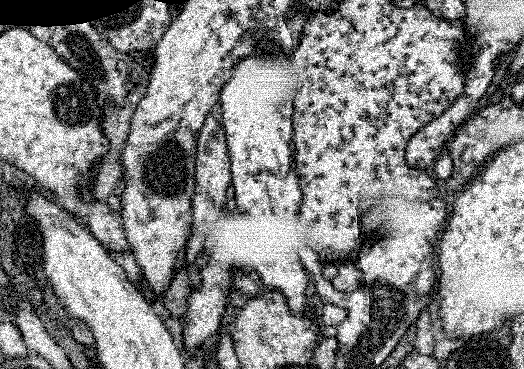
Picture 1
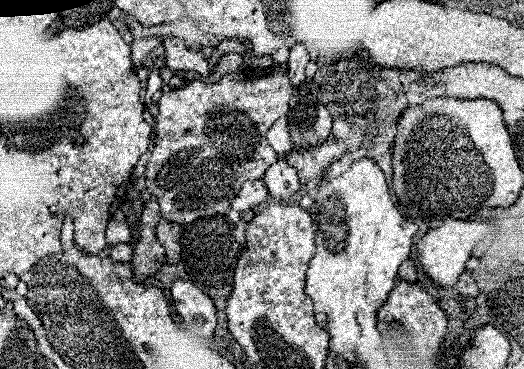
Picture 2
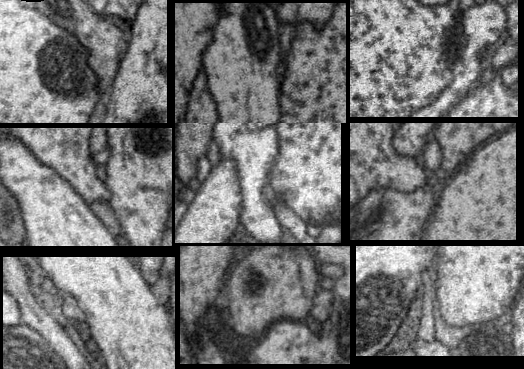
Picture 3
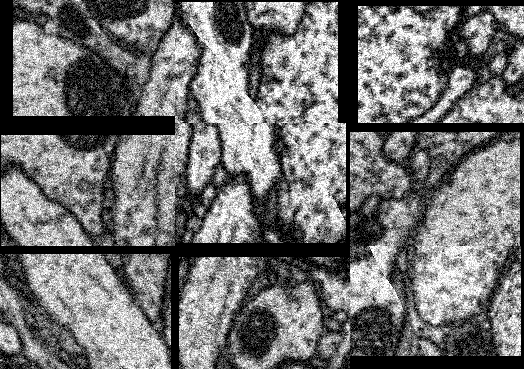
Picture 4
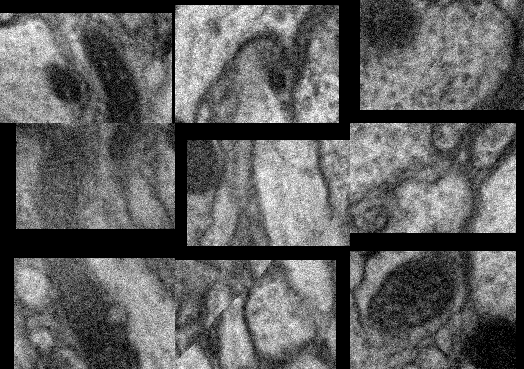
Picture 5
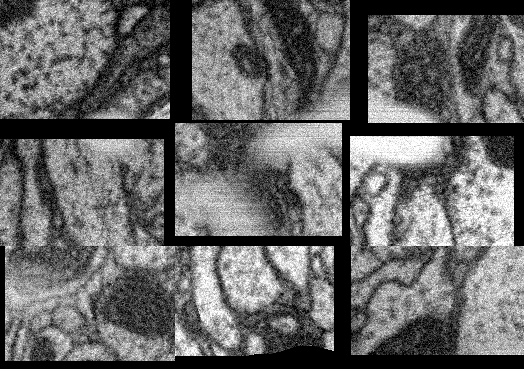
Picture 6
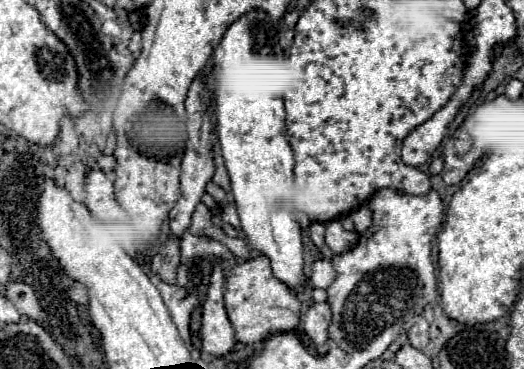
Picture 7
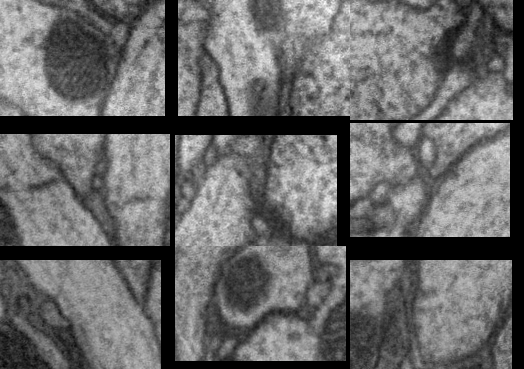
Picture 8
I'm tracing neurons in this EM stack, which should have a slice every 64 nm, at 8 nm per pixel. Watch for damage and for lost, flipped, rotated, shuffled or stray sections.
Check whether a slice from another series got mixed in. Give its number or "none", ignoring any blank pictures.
2

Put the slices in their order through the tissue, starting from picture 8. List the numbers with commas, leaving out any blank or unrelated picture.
8, 4, 3, 1, 7, 5, 6

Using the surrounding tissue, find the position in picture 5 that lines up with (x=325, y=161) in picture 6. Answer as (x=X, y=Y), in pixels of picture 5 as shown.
(x=167, y=313)

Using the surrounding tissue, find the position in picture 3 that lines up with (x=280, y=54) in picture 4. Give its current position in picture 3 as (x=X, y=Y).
(x=308, y=59)

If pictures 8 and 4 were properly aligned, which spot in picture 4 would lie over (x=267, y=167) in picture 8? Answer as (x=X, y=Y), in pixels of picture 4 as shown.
(x=278, y=182)

